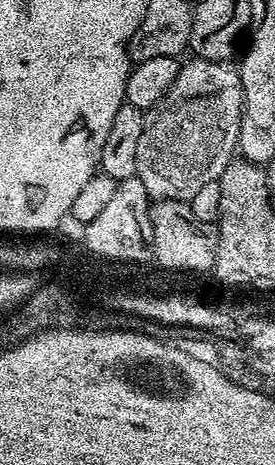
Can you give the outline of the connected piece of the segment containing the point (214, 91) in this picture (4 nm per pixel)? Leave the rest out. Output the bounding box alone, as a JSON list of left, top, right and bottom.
[135,56,242,204]

